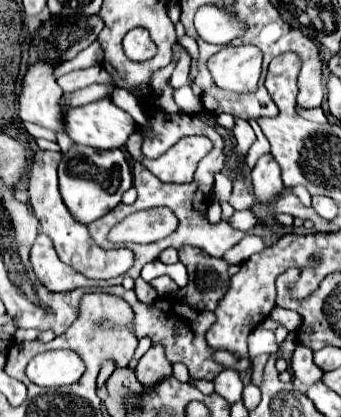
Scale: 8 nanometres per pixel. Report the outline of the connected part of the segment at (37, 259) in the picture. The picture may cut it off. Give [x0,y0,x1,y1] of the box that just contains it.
[31,233,121,291]

